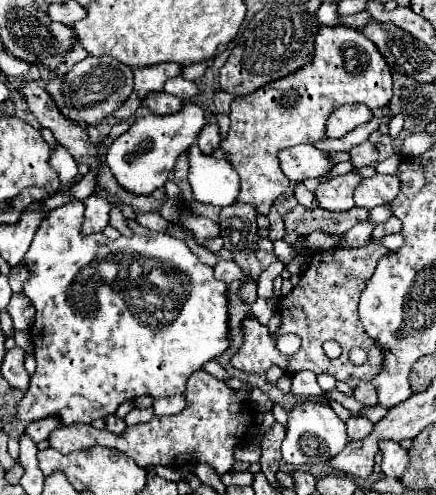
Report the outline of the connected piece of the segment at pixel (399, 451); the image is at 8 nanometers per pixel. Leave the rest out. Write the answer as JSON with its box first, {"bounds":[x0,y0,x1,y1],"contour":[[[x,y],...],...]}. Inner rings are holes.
{"bounds":[379,441,409,479],"contour":[[[383,441],[379,445],[381,453],[383,453],[383,463],[381,463],[381,471],[387,477],[395,477],[401,479],[403,471],[407,471],[407,463],[409,463],[409,453],[395,441]]]}

